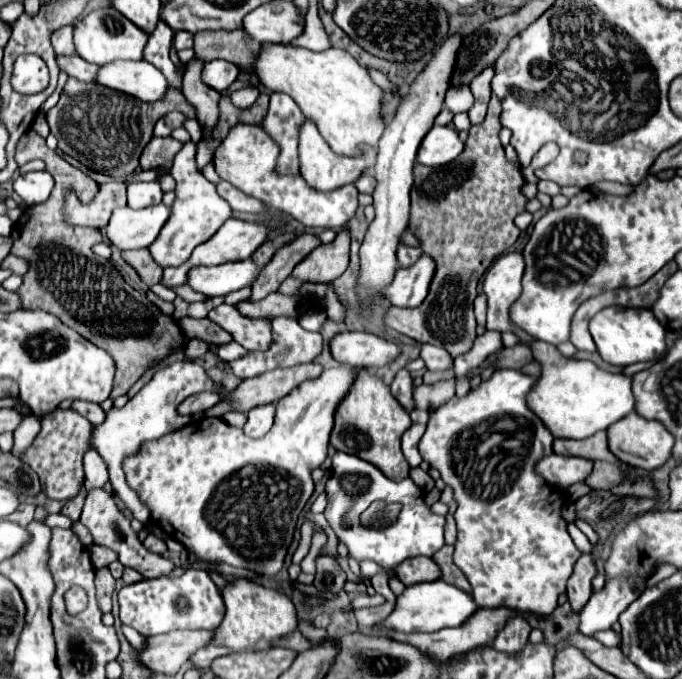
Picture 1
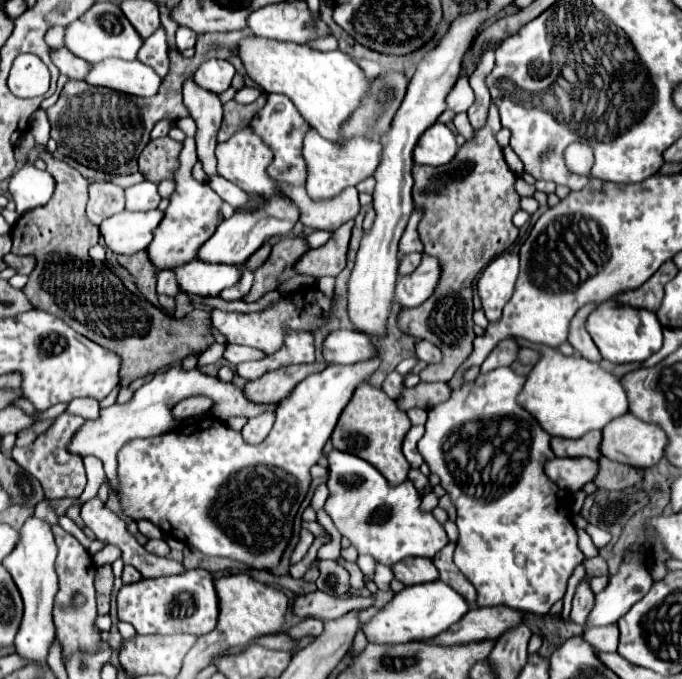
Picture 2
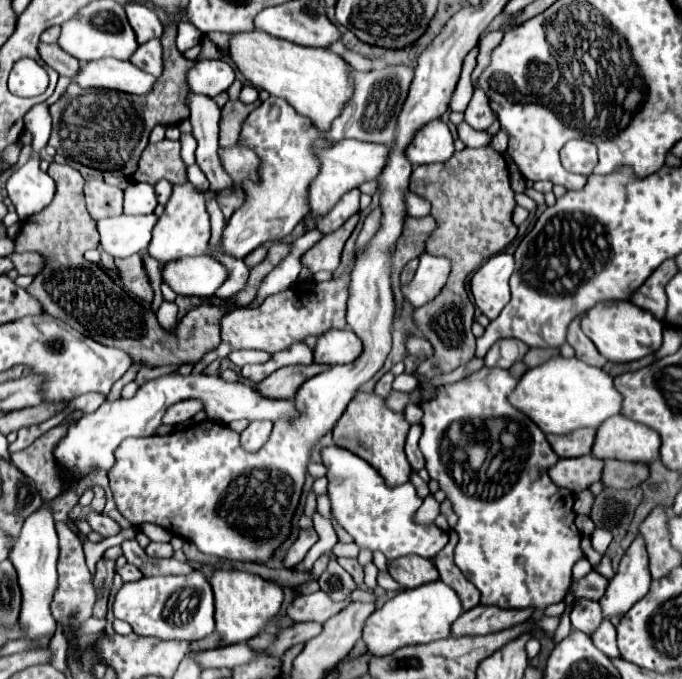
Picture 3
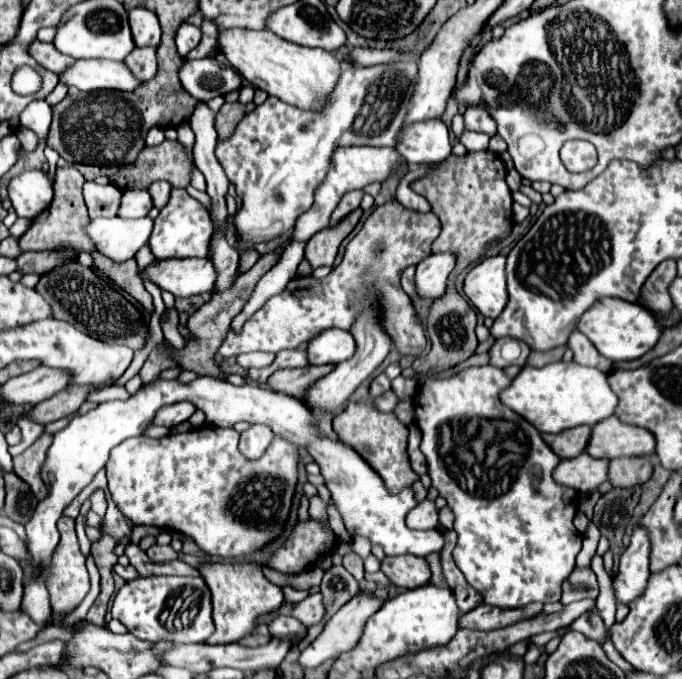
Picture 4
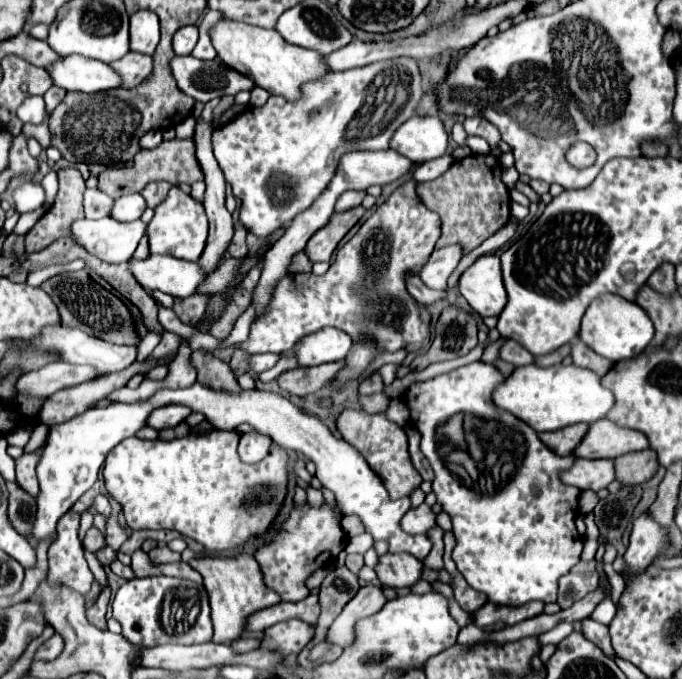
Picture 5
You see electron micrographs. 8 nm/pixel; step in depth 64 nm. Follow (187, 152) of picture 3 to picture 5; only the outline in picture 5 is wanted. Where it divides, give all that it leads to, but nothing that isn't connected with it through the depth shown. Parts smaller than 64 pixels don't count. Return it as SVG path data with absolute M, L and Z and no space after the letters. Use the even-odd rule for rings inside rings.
M188 116L188 120L184 120L176 126L176 138L190 138L194 132L194 126L196 126L196 118Z

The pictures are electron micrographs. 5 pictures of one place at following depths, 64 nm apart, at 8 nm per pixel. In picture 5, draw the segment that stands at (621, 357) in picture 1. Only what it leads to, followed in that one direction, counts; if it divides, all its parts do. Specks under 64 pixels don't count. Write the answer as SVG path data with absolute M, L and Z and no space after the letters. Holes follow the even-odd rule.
M604 294L592 300L592 304L588 306L582 318L582 328L578 338L600 356L616 362L638 356L654 338L654 324L636 302L628 302L616 294Z

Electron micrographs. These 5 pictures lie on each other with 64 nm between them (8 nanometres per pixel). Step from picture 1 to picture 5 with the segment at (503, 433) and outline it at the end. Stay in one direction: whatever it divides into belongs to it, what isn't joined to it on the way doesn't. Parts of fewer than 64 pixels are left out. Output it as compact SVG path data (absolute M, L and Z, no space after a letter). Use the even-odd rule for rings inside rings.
M478 360L430 380L410 384L402 400L408 404L410 420L422 436L420 450L436 474L432 490L452 520L452 532L456 536L452 560L466 582L474 590L484 592L494 604L520 606L530 600L556 602L558 578L580 562L584 546L574 524L582 490L566 486L560 480L560 472L574 464L574 456L556 456L540 442L528 424L494 406L490 394L502 380L504 376L494 364Z

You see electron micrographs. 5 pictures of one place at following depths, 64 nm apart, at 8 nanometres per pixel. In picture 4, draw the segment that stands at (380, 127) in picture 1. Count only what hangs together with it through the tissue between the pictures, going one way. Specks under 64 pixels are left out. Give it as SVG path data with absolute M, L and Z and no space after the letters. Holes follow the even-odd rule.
M230 28L218 32L220 52L254 88L266 90L270 96L280 98L286 104L302 110L318 110L324 98L334 90L342 72L342 64L336 54L320 48L306 48L282 40L270 30Z

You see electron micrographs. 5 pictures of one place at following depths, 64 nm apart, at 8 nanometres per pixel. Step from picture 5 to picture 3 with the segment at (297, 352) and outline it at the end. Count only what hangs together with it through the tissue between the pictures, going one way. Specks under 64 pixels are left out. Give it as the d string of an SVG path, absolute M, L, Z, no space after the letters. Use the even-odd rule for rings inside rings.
M328 330L314 346L316 364L348 364L362 352L362 342L352 330Z

